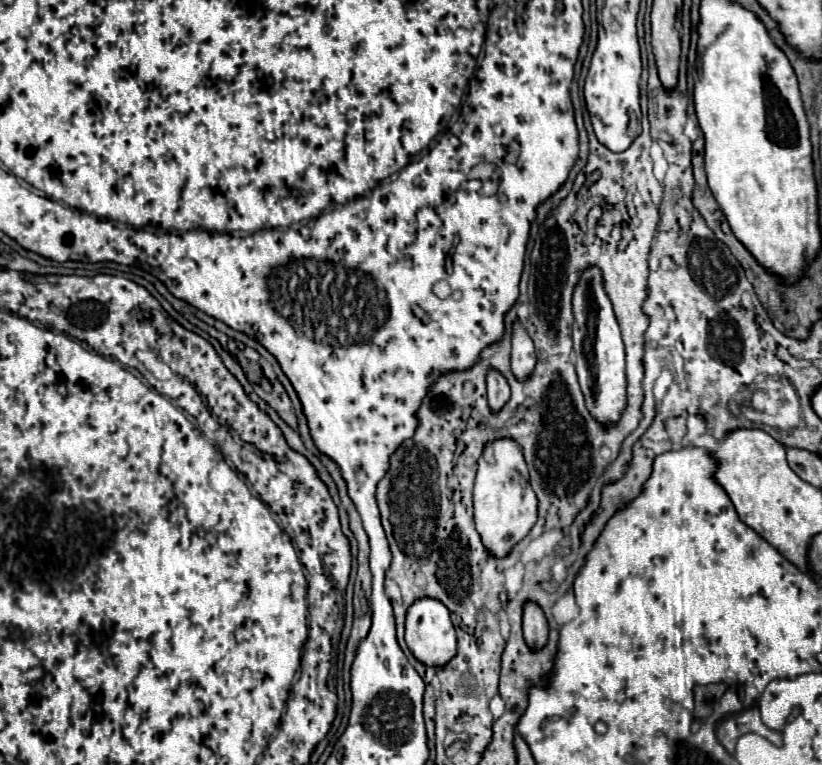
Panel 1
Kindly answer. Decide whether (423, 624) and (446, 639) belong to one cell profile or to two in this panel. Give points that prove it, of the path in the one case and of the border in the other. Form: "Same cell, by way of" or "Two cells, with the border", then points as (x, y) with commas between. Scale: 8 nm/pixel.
Same cell, by way of (434, 633)

